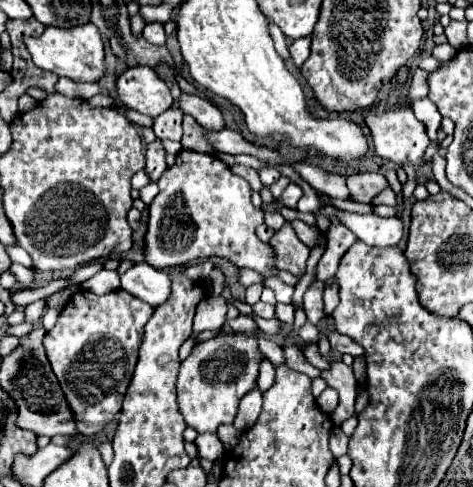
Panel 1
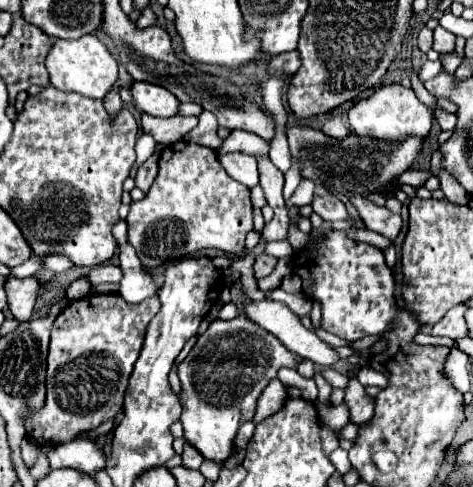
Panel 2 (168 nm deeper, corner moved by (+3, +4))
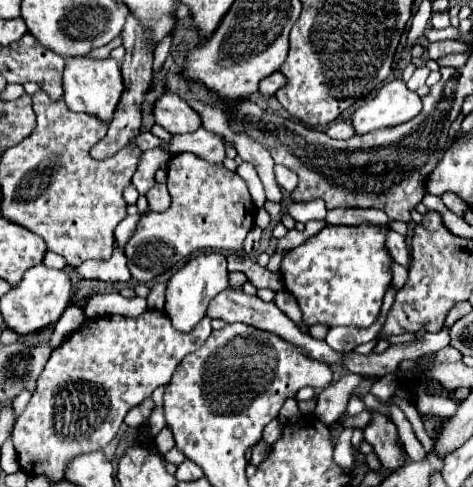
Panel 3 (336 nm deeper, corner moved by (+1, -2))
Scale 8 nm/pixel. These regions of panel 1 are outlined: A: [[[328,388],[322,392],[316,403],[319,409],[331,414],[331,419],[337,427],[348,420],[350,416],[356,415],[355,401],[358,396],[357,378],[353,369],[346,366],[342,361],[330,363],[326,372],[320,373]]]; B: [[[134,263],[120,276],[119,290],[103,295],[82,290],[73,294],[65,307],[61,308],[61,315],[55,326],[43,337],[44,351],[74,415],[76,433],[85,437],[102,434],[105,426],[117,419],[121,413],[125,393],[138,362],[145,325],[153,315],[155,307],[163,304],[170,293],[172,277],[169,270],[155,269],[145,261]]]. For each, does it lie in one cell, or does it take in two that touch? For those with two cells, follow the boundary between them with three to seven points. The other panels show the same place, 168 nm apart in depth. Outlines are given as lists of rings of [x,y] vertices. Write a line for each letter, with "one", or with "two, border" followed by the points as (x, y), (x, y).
A: two, border (328, 387), (332, 387), (338, 396), (338, 403), (331, 413)
B: two, border (120, 289), (124, 289), (129, 294), (145, 301), (154, 308)

